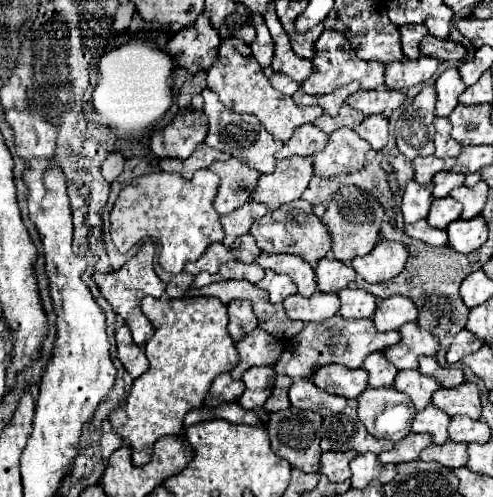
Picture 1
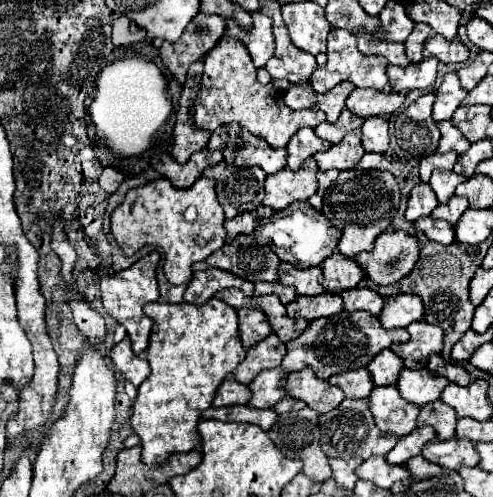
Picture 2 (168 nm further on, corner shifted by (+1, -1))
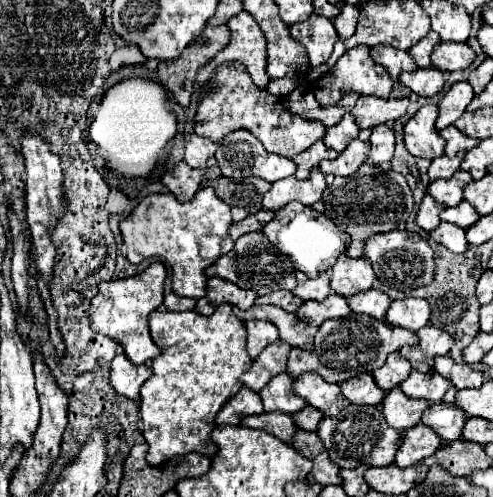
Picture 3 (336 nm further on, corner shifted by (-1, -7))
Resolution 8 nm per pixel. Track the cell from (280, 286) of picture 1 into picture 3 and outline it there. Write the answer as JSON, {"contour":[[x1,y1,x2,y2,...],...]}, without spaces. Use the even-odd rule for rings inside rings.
{"contour":[[274,291,274,293,268,293,268,295,256,297,256,305,264,305,264,303,278,305,278,307,294,313,294,311,302,305,302,299,298,299,298,297,292,295,290,291]]}

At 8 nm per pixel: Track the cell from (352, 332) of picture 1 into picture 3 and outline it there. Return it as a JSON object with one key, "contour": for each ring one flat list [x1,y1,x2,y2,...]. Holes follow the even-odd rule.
{"contour":[[350,313,342,319,328,319,318,327,314,337,314,347,310,351,302,351,300,347,292,347,288,359,288,375,298,377,304,371,316,371,328,383,342,383,346,379,358,377,362,373,372,373,382,367,386,357,404,345,418,345,418,337,414,331,406,331,402,327,392,327,386,321,372,319,370,315]]}

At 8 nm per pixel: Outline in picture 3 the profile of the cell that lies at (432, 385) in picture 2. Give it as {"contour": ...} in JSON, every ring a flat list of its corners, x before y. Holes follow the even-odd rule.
{"contour":[[412,371,410,377,400,385,400,389,410,399,426,399,430,403,436,403,436,401,442,401,444,393,450,389,450,381,446,381,436,371,430,371,430,373]]}

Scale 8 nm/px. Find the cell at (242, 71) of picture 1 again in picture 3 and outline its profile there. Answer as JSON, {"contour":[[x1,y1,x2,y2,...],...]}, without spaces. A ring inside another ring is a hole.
{"contour":[[228,61,216,67,208,91,202,95,202,101,198,103,196,115,194,115,194,133,200,137,208,137,212,141,220,141,224,135,246,129,254,137,262,141,262,145,276,155,282,157,294,157,300,151,306,151,314,141,324,137,326,127,318,121,298,119,298,115,292,115,284,109,282,101,278,97,268,95,266,89,258,89,250,75,246,75,246,69,240,63]]}

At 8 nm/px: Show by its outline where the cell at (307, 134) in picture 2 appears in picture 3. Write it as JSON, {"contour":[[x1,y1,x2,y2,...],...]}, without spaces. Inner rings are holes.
{"contour":[[318,141,314,145,310,145,306,151,298,153,292,161,296,163,296,177,298,179,306,179,310,175,310,169,316,167,322,159,332,159,334,153,328,151,328,147,324,145,324,141]]}

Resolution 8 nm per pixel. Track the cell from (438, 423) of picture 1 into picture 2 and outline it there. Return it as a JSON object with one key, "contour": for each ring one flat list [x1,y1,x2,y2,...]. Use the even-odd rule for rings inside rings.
{"contour":[[440,399,428,403,422,407,420,415,418,415,418,425,424,427,424,425,430,425,436,429,436,439,450,439,454,437,454,429,456,429,456,411,442,403]]}

